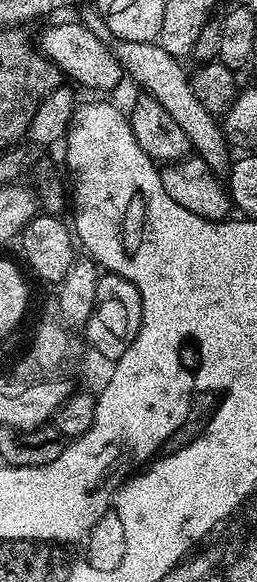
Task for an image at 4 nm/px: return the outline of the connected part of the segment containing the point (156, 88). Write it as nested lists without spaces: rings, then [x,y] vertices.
[[[116,41],[114,52],[118,63],[124,68],[129,78],[133,77],[141,85],[143,92],[156,100],[170,116],[174,123],[182,127],[188,136],[189,146],[194,150],[195,156],[200,157],[212,169],[224,171],[229,168],[228,159],[229,142],[226,140],[221,122],[210,111],[206,111],[198,96],[192,90],[190,73],[180,66],[180,61],[163,44],[147,41],[146,43],[130,43],[129,41]]]

